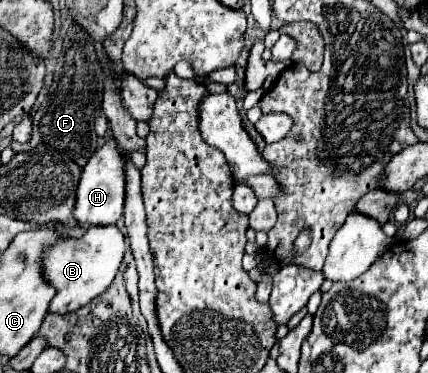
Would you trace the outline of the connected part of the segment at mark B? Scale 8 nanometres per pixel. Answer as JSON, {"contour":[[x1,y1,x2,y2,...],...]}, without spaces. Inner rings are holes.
{"contour":[[91,226,85,236,81,238,69,238,69,240,59,240,51,250,43,252,43,278,49,286,55,288,55,296,49,304,49,312,53,314,69,314,85,306,89,300,97,298,101,292,105,292,125,254,125,238,119,232,117,226]]}

